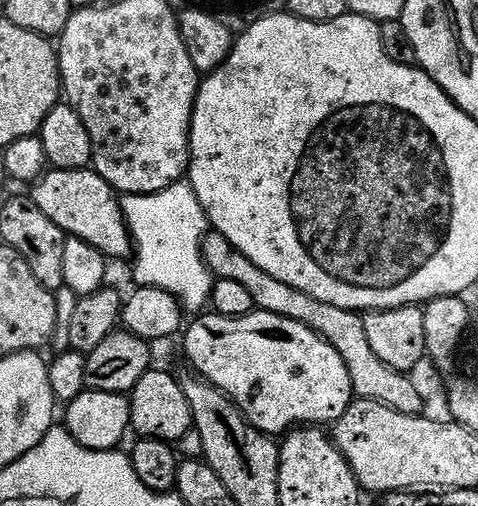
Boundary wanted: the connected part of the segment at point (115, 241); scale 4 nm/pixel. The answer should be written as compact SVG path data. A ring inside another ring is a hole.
M91 168L83 170L45 169L39 179L30 186L30 197L45 216L50 216L54 224L65 235L86 240L98 248L109 259L124 258L133 253L134 243L128 233L128 224L120 207L120 198L114 193L112 185Z

